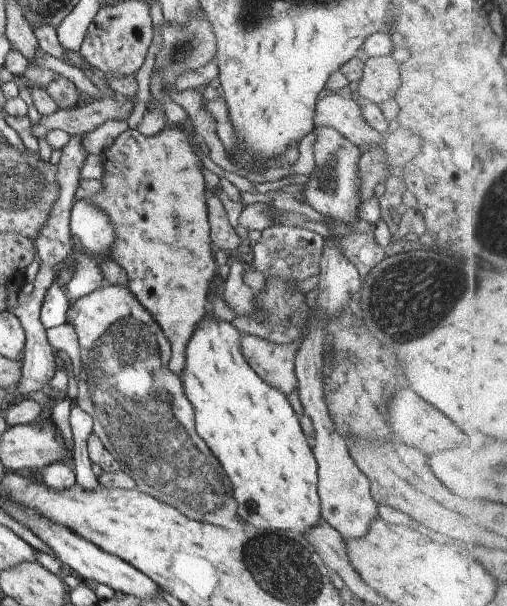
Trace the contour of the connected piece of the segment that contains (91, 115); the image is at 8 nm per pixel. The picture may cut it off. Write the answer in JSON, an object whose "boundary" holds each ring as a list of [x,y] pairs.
{"boundary":[[[120,94],[102,96],[100,100],[76,106],[76,108],[59,109],[55,114],[40,116],[37,125],[30,124],[30,132],[36,139],[45,138],[48,130],[60,130],[69,136],[84,134],[104,124],[106,120],[124,120],[130,116],[134,103]]]}

